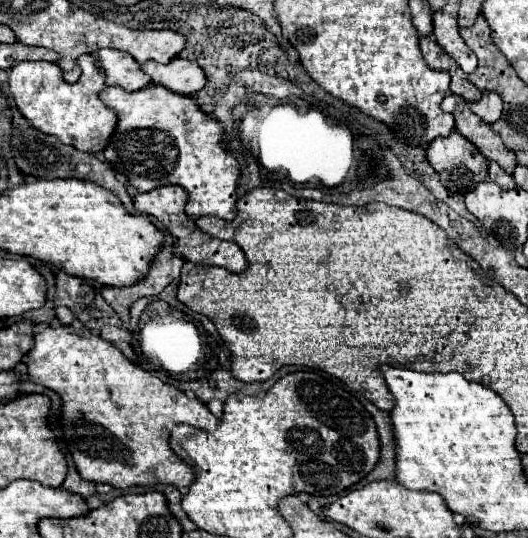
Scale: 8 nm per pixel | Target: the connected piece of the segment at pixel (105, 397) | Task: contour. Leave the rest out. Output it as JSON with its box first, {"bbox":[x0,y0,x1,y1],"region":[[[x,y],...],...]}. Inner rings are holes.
{"bbox":[28,326,218,488],"region":[[[58,326],[46,328],[34,336],[36,346],[28,354],[28,374],[32,382],[38,382],[60,394],[64,400],[64,414],[60,420],[62,444],[74,458],[74,464],[84,480],[112,484],[114,488],[150,486],[150,484],[172,484],[176,488],[188,488],[194,482],[194,470],[178,458],[170,448],[170,432],[174,426],[188,424],[206,432],[218,428],[218,418],[198,398],[188,398],[182,390],[162,382],[144,368],[132,364],[114,344],[106,342],[98,334],[76,328]],[[68,426],[74,428],[74,436],[68,436]]]}

